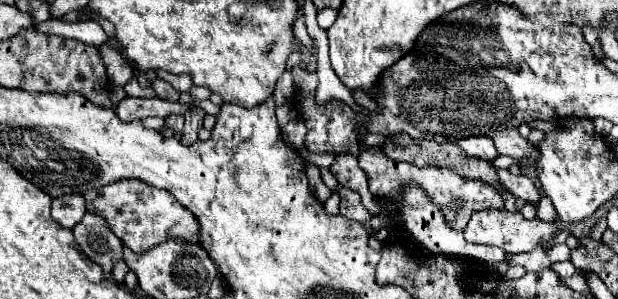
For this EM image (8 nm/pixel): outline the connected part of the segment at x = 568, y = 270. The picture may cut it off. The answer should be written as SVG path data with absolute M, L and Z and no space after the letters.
M556 262L554 266L552 266L562 278L570 278L570 276L584 276L584 278L588 278L592 272L584 272L584 270L580 270L580 268L576 268L572 262Z

